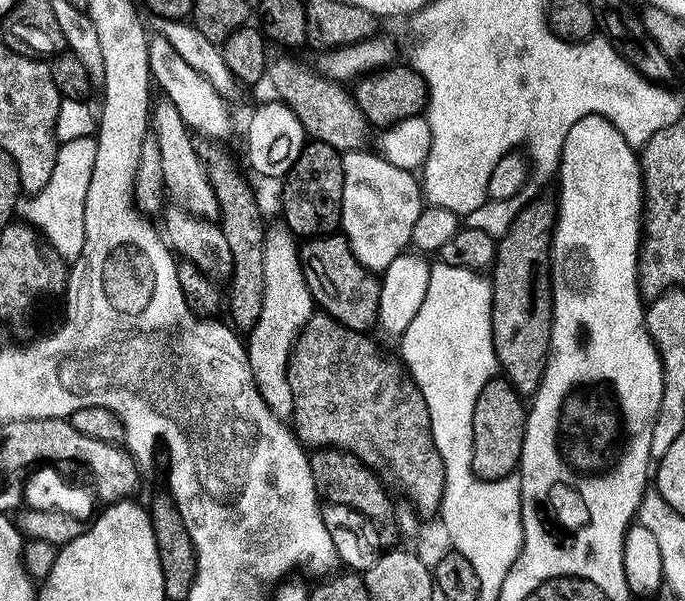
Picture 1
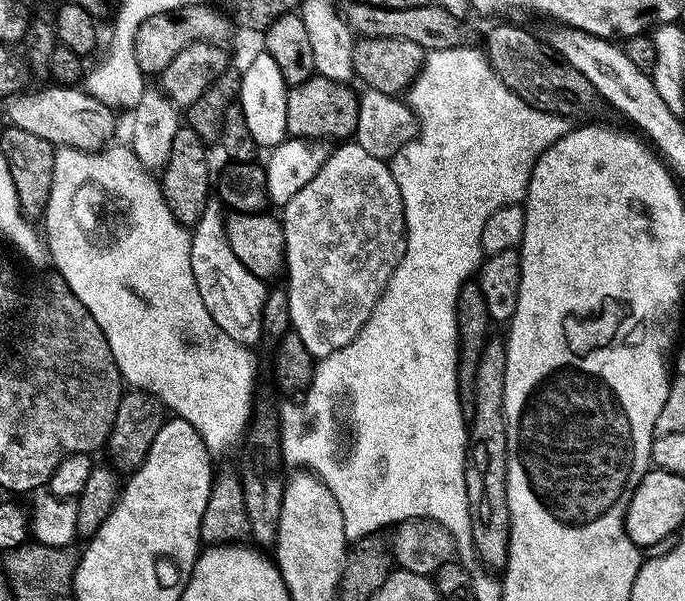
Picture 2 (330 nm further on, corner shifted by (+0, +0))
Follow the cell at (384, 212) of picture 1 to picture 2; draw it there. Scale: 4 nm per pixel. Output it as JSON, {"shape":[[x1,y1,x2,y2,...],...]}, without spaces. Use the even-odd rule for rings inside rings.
{"shape":[[355,142,333,147,314,178,288,204,283,205,284,264,288,276,288,310,291,331,302,338,313,358,329,356,354,338,366,326,376,303,388,288,394,270,404,257,408,234,404,223,402,194,391,167,362,150]]}

